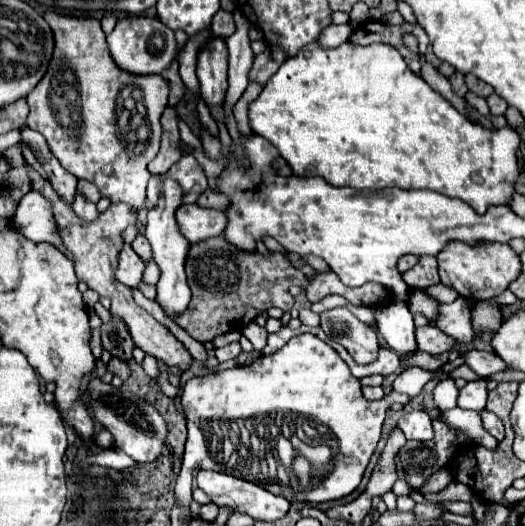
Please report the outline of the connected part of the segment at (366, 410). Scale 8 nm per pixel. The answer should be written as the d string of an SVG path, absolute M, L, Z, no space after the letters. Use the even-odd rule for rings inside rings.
M313 334L295 336L281 350L269 356L261 354L249 366L237 366L231 370L223 370L219 374L193 378L185 384L185 392L181 392L181 406L187 416L189 434L185 442L181 474L178 474L175 484L177 500L183 508L189 508L189 502L192 501L193 470L199 468L251 480L267 488L269 492L285 496L289 502L303 500L309 504L319 504L349 496L359 486L365 468L377 448L381 424L385 420L385 410L393 404L393 400L405 400L407 404L411 398L405 394L391 392L381 402L363 400L359 380L349 374L349 368L343 364L339 354ZM289 418L305 418L313 422L313 426L327 426L337 440L337 452L331 460L331 470L311 488L301 486L295 472L289 472L277 458L277 436L283 434L283 426L289 424Z

